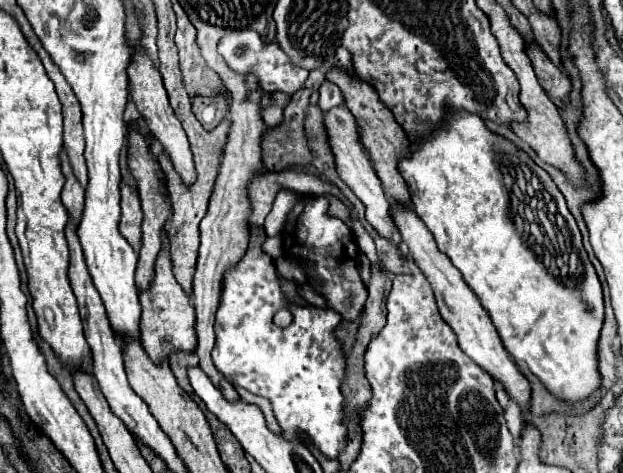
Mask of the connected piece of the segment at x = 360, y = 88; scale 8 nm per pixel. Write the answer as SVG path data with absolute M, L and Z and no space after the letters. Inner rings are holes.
M334 68L330 74L326 74L326 78L330 82L334 82L336 86L340 86L340 90L344 94L344 102L346 102L348 110L354 114L354 118L356 118L356 122L360 126L360 142L364 144L364 150L370 154L370 160L374 164L374 170L376 170L378 178L382 180L382 186L384 186L384 192L386 192L388 200L396 198L396 202L410 204L408 184L398 174L398 162L404 156L412 154L412 142L408 140L406 132L402 130L400 124L396 124L392 112L380 102L376 90L370 84L366 84L366 82L362 82L358 78L350 78L340 68Z

